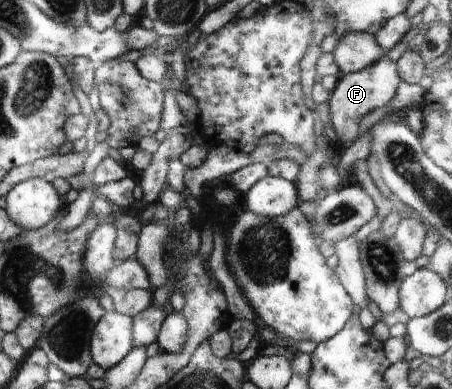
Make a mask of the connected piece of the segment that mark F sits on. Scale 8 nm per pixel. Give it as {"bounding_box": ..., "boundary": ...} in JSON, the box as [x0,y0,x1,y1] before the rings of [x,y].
{"bounding_box":[330,56,399,147],"boundary":[[[383,56],[379,62],[371,64],[371,68],[365,70],[344,73],[343,78],[338,79],[335,90],[330,92],[330,125],[338,136],[338,142],[349,147],[359,137],[359,124],[363,116],[371,110],[387,106],[387,102],[395,96],[395,90],[399,86],[399,74],[395,62],[391,62],[387,56]]]}

